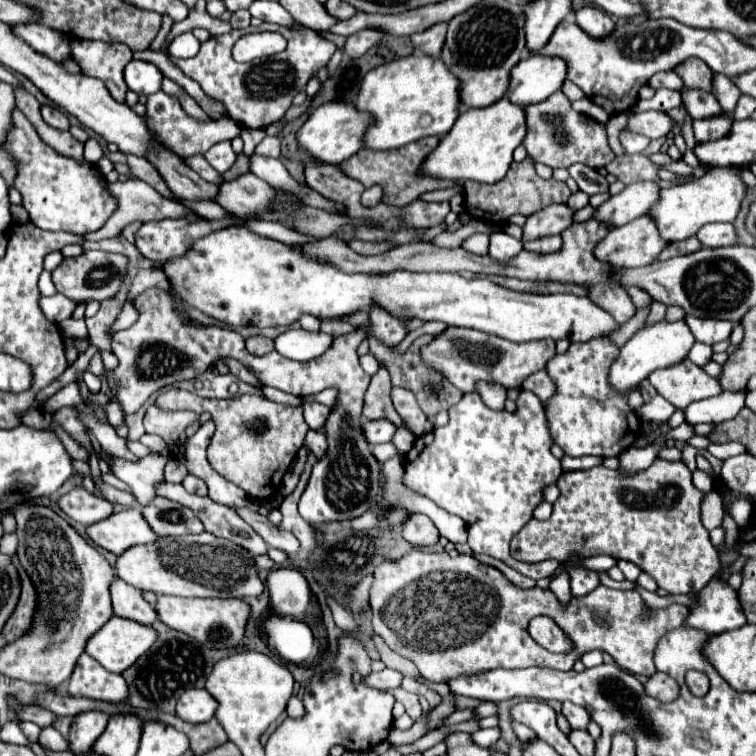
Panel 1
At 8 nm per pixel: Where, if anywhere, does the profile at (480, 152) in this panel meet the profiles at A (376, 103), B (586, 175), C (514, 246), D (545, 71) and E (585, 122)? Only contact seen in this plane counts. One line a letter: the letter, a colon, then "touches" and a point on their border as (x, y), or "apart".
A: touches (453, 123)
B: apart
C: apart
D: touches (514, 102)
E: touches (526, 125)

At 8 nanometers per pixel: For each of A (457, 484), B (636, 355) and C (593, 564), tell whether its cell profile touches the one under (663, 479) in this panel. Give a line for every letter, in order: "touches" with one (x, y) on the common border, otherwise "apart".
A: touches (527, 561)
B: apart
C: touches (601, 554)

